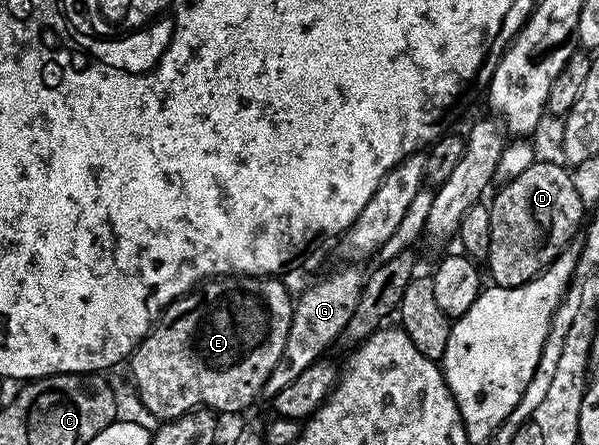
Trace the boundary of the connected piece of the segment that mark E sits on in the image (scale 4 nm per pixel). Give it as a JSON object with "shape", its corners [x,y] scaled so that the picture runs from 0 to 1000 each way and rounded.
{"shape":[[[377,618],[361,627],[349,627],[334,645],[301,667],[295,676],[287,676],[275,701],[262,715],[249,751],[229,773],[229,782],[215,796],[212,822],[215,838],[222,845],[222,865],[229,872],[229,892],[235,899],[235,910],[255,937],[264,937],[264,948],[290,946],[294,937],[304,937],[307,928],[321,928],[326,919],[347,919],[369,928],[396,928],[401,919],[409,919],[431,890],[437,890],[446,852],[452,834],[459,834],[459,816],[466,816],[466,798],[472,798],[472,780],[479,771],[479,744],[486,735],[489,715],[491,670],[482,670],[482,649],[472,634],[462,631],[461,620],[454,622],[406,622],[401,618]]]}

